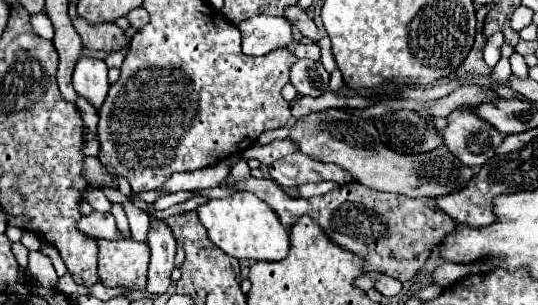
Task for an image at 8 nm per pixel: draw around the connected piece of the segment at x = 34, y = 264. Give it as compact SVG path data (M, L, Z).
M30 251L30 257L28 257L28 271L32 275L32 281L40 287L56 287L58 283L58 277L56 277L56 271L54 271L54 265L50 261L50 257L46 257L44 253L40 251Z

